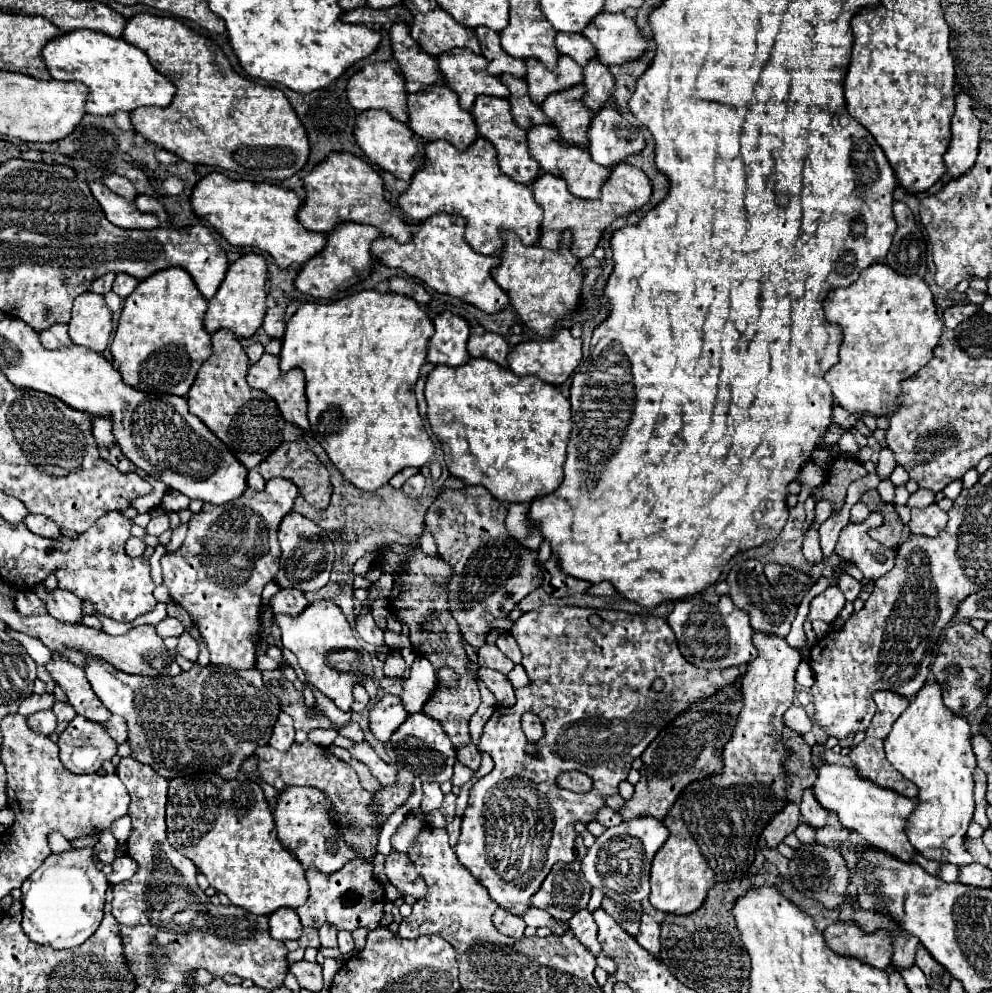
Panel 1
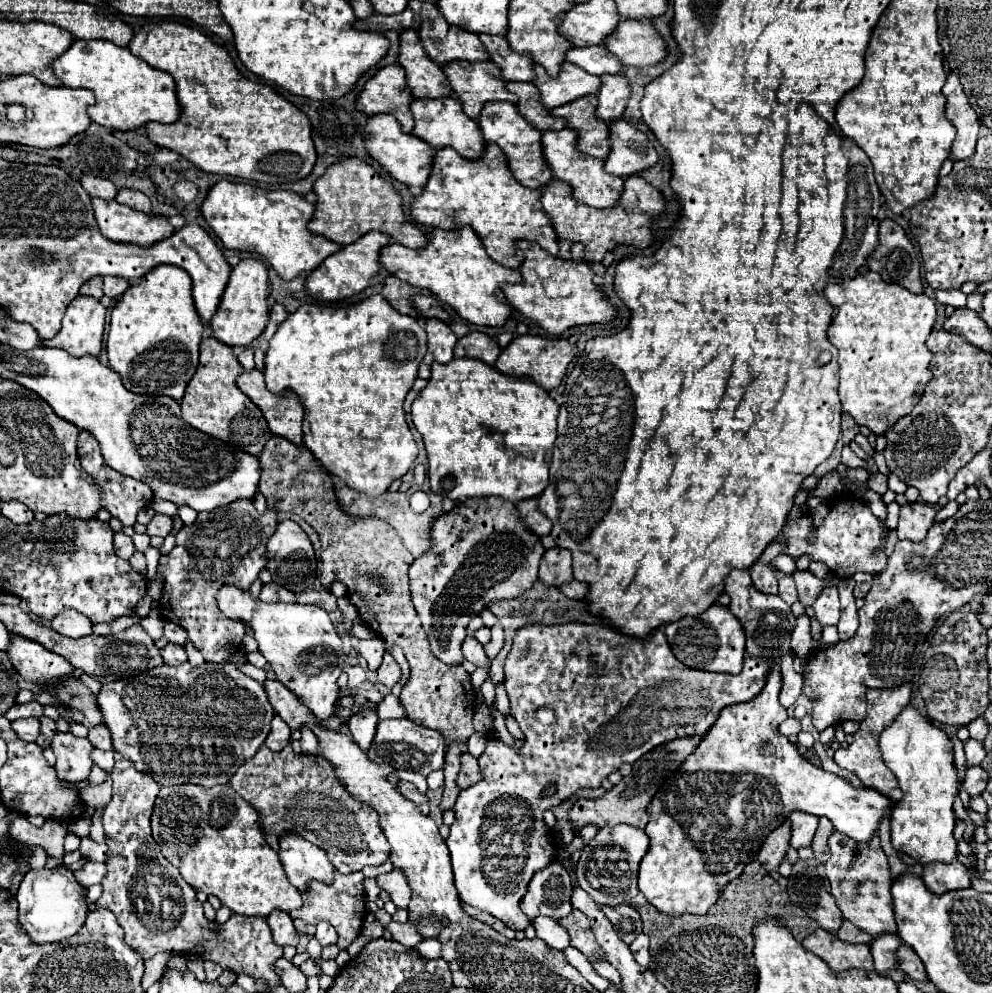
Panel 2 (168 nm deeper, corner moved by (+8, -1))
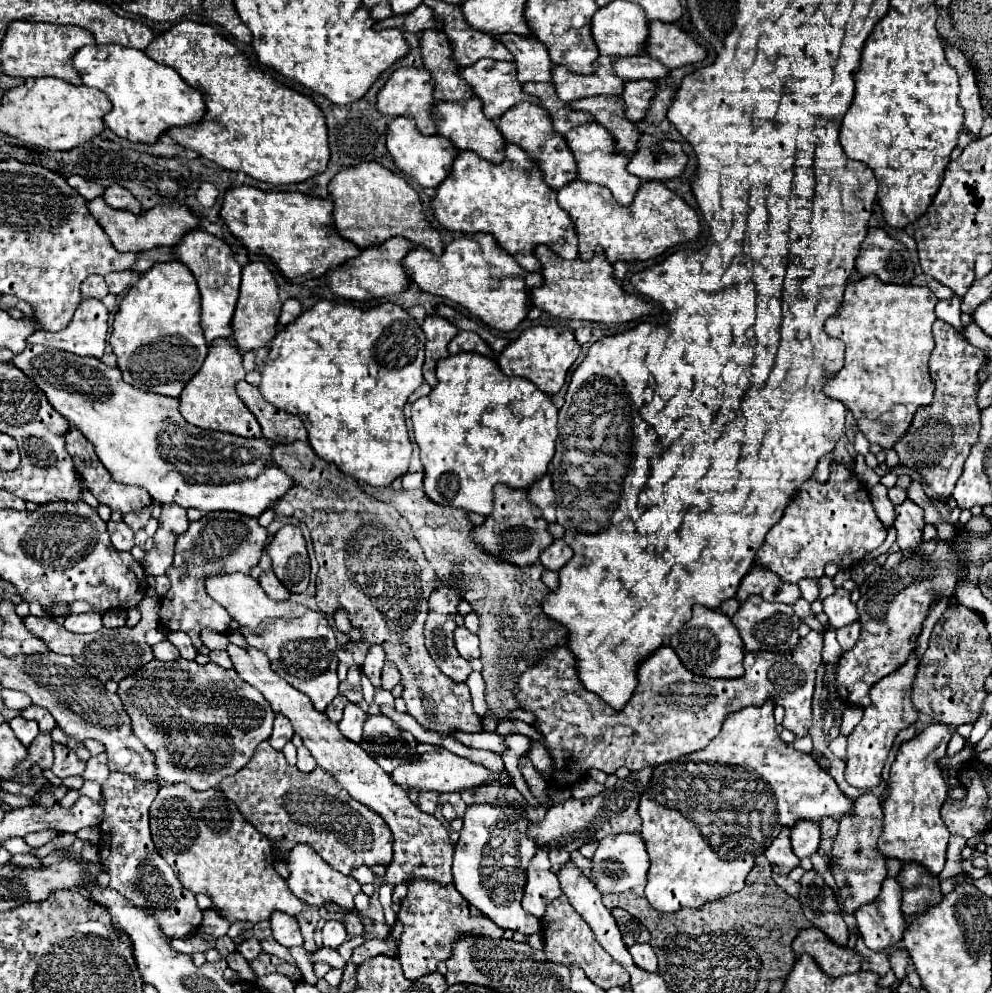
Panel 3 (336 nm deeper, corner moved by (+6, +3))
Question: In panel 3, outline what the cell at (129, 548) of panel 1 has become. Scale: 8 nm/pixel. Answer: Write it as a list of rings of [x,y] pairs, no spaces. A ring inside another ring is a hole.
[[[109,521],[107,527],[109,527],[111,543],[115,545],[115,549],[119,549],[119,551],[131,551],[131,547],[133,547],[133,531],[123,521],[119,521],[119,523]]]

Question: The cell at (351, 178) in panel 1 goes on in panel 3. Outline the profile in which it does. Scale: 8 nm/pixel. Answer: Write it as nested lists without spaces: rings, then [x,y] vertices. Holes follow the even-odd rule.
[[[363,163],[351,169],[341,169],[331,185],[329,193],[335,203],[335,227],[337,231],[353,241],[359,249],[381,245],[391,237],[405,237],[413,245],[427,247],[435,255],[443,253],[443,239],[439,231],[429,223],[419,193],[407,183],[405,177],[395,175],[393,171],[381,167],[379,163]]]

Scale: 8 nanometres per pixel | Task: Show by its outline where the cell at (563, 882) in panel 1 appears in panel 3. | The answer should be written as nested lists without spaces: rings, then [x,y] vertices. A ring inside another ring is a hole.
[[[537,851],[537,855],[531,859],[527,867],[527,885],[523,889],[521,905],[529,915],[535,915],[537,919],[541,919],[545,907],[563,893],[557,875],[551,873],[549,869],[551,869],[549,857],[543,851]]]

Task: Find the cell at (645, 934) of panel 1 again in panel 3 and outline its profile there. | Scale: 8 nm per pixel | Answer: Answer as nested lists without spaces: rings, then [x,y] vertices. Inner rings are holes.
[[[645,943],[645,945],[631,945],[631,947],[628,947],[628,951],[631,953],[631,957],[633,957],[637,967],[641,967],[643,971],[649,971],[649,973],[657,971],[657,957],[655,957],[655,953],[653,953],[649,943]]]

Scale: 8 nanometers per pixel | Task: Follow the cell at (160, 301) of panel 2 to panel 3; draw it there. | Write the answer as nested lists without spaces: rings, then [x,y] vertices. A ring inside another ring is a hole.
[[[181,261],[153,263],[153,267],[139,277],[139,281],[121,301],[109,341],[113,353],[117,355],[117,367],[123,373],[123,381],[157,395],[179,397],[187,381],[201,369],[207,357],[207,341],[201,329],[201,295],[193,273]]]

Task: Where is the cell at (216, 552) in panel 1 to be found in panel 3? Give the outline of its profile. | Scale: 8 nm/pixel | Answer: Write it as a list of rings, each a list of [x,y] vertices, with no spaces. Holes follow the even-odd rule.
[[[215,511],[205,513],[199,521],[193,521],[187,533],[179,535],[175,543],[175,559],[167,569],[167,577],[171,581],[171,589],[161,599],[159,609],[159,623],[167,631],[183,631],[191,637],[193,645],[199,649],[201,643],[201,629],[209,627],[217,633],[225,633],[229,629],[231,617],[225,607],[217,605],[209,599],[205,591],[205,577],[211,573],[249,573],[257,563],[265,549],[267,529],[257,523],[255,517],[239,517],[239,513]]]

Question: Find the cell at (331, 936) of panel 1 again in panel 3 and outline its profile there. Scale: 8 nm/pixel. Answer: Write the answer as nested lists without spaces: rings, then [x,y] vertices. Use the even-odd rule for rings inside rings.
[[[327,921],[323,927],[323,945],[337,949],[343,941],[347,939],[347,931],[345,925],[339,921]]]

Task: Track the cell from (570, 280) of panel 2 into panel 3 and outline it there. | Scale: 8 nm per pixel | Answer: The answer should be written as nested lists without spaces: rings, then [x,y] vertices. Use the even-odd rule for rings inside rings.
[[[551,249],[549,253],[541,251],[543,259],[543,277],[545,283],[533,289],[533,303],[537,309],[551,313],[561,319],[581,319],[581,321],[599,321],[599,323],[625,323],[641,315],[657,315],[659,309],[653,303],[647,303],[635,295],[629,295],[613,277],[613,267],[605,259],[603,249],[597,249],[591,261],[581,259],[561,259]]]

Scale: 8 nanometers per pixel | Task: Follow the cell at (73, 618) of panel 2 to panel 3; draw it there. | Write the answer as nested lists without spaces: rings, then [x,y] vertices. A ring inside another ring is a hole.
[[[83,613],[83,615],[71,615],[71,617],[65,617],[63,621],[65,629],[71,631],[71,633],[95,633],[99,627],[103,627],[101,623],[101,615],[99,613]]]

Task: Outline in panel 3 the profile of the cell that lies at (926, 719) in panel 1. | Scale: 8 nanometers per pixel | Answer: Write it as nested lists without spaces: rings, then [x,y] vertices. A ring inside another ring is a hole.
[[[937,723],[903,743],[891,765],[889,793],[881,805],[883,833],[879,837],[879,853],[887,859],[895,857],[901,863],[915,861],[935,877],[945,867],[945,851],[951,835],[939,815],[939,809],[947,799],[947,783],[943,779],[943,771],[937,767],[937,759],[945,755],[951,735],[951,729],[941,729]]]

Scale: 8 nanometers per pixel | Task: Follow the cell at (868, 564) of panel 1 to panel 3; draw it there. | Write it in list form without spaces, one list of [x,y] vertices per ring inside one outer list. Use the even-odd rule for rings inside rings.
[[[839,463],[831,469],[831,475],[825,483],[817,483],[811,475],[799,487],[795,497],[787,505],[785,515],[767,533],[763,545],[759,547],[759,551],[755,555],[755,565],[773,571],[783,583],[797,583],[803,577],[823,577],[823,567],[827,563],[837,563],[841,569],[853,567],[853,563],[857,559],[861,559],[869,551],[877,549],[885,541],[885,537],[887,537],[887,531],[871,505],[867,487],[857,479],[857,475],[851,469],[847,469],[845,465]]]

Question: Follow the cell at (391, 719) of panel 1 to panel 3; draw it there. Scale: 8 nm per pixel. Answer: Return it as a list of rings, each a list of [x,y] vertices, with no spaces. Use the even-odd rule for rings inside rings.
[[[347,703],[343,719],[339,723],[339,731],[343,733],[343,737],[347,737],[349,741],[359,743],[361,735],[363,735],[363,721],[365,721],[365,717],[367,715],[355,703]]]

